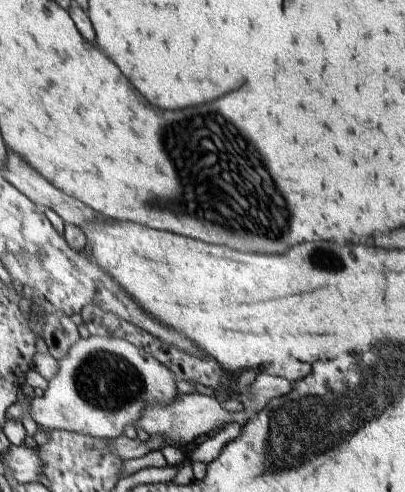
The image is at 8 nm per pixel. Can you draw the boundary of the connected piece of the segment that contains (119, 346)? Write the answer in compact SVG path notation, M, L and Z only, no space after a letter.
M90 335L69 347L66 357L59 361L60 370L47 382L42 397L30 399L29 412L40 430L68 431L98 437L115 439L123 434L124 426L141 418L146 405L173 404L173 398L180 394L176 388L176 376L161 362L158 362L142 347L115 336Z

